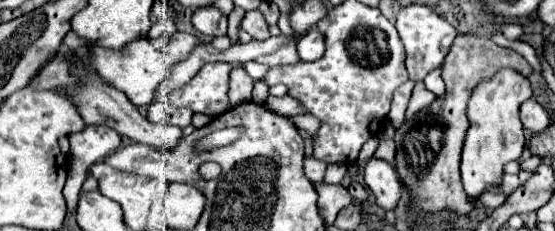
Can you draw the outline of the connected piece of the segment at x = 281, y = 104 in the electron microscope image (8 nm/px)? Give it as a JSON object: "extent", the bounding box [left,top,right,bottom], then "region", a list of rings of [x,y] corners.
{"extent":[266,95,306,115],"region":[[[290,95],[286,97],[268,97],[266,99],[266,109],[276,111],[280,115],[296,115],[296,113],[306,113],[306,109]]]}

